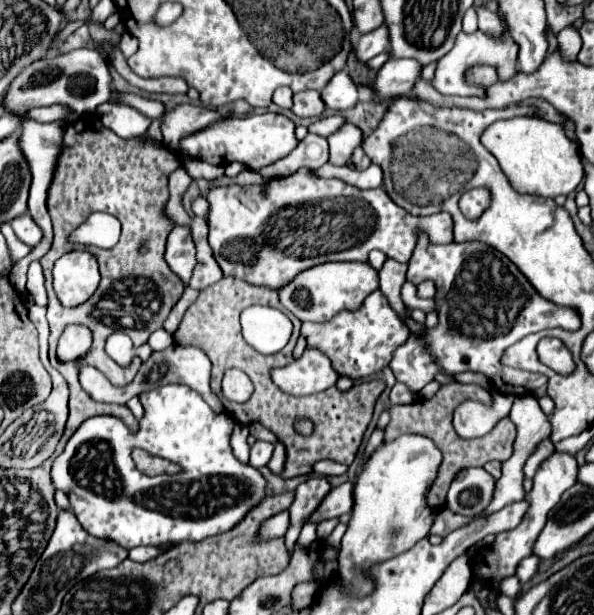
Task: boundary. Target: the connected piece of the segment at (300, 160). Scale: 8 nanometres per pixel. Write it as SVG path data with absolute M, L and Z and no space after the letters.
M308 133L288 157L278 163L274 161L272 165L258 169L256 173L262 177L282 177L290 175L292 171L298 171L300 167L318 169L324 163L328 163L328 141L316 133Z

